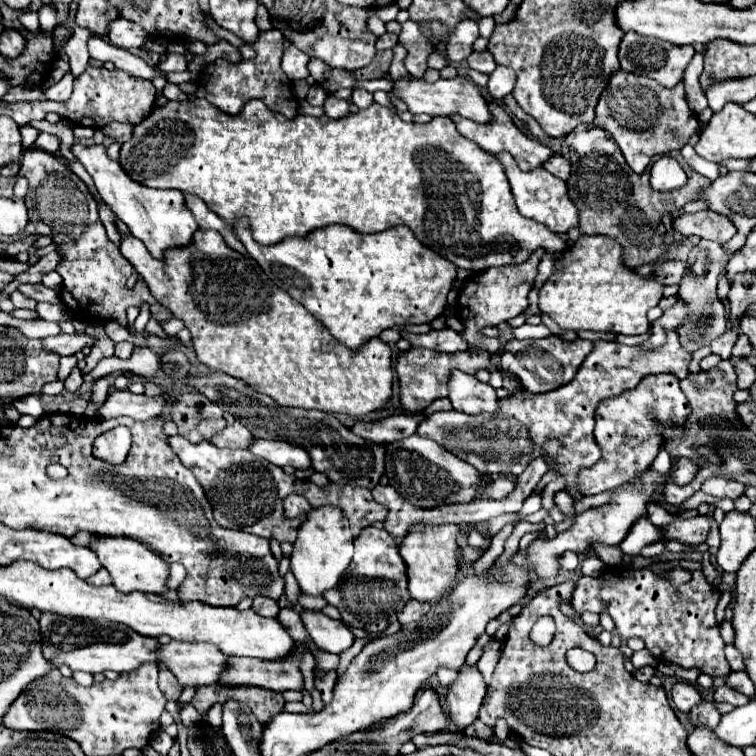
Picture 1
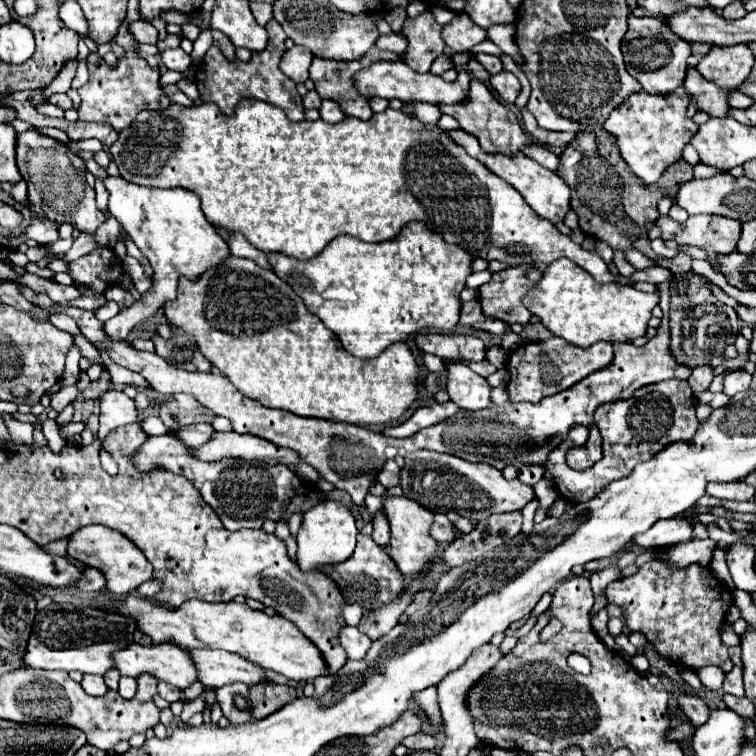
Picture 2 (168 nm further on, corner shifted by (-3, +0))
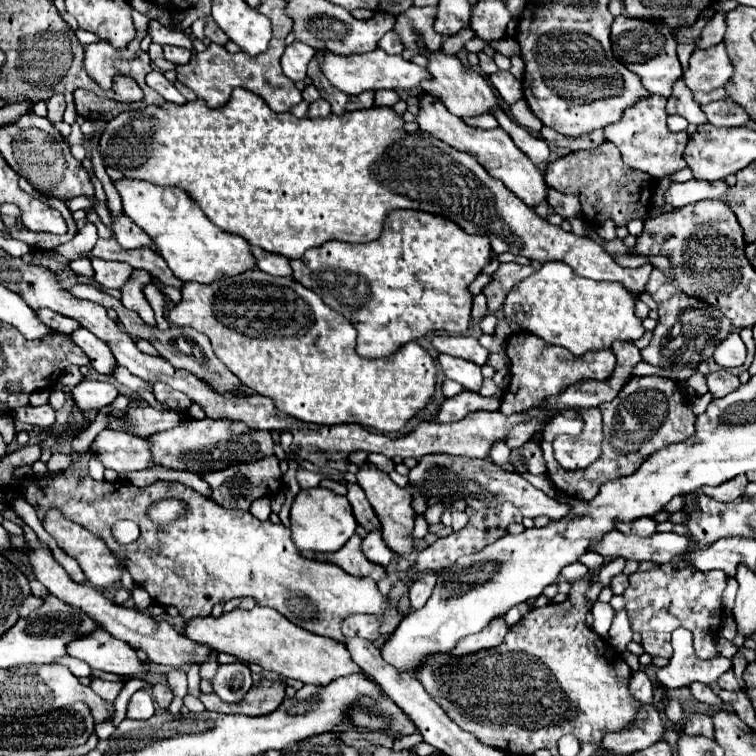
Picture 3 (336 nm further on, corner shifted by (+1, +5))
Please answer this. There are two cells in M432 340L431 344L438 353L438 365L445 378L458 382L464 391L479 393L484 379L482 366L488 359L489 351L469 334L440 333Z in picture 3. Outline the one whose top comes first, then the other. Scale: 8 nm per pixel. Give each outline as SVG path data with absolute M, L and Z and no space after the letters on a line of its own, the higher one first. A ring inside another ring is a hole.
M440 333L433 336L431 344L437 353L450 354L463 360L474 362L478 366L483 366L488 359L489 351L483 348L477 338L466 335L451 335Z
M438 353L438 362L446 379L458 382L464 391L479 393L484 379L482 366L469 362L469 360L463 360L463 358L442 353Z

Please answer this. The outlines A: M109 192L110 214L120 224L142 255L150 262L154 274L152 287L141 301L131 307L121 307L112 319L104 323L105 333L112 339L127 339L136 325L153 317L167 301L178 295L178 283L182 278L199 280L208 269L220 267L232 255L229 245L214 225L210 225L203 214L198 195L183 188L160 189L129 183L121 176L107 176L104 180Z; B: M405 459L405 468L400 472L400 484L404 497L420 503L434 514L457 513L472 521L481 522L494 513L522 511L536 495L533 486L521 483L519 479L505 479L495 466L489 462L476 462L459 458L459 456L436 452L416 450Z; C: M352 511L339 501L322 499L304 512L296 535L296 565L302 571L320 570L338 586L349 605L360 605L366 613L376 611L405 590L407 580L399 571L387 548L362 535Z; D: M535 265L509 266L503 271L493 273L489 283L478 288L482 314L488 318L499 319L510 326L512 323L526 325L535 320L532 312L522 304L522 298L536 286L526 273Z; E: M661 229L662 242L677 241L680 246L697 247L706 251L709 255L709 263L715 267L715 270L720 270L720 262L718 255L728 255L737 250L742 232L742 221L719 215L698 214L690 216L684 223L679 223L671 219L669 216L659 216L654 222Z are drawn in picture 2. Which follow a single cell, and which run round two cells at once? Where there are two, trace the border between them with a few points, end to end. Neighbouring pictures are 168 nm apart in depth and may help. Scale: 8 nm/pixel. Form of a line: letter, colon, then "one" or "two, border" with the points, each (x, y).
A: one
B: one
C: two, border (359, 532), (355, 536), (352, 553), (345, 561), (323, 566), (320, 570)
D: one
E: one

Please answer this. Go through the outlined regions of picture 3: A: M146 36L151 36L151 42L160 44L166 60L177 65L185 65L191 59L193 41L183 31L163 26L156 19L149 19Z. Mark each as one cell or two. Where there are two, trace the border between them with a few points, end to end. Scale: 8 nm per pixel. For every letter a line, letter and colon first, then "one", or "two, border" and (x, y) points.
A: two, border (161, 46), (165, 44), (179, 45), (186, 47), (190, 51)

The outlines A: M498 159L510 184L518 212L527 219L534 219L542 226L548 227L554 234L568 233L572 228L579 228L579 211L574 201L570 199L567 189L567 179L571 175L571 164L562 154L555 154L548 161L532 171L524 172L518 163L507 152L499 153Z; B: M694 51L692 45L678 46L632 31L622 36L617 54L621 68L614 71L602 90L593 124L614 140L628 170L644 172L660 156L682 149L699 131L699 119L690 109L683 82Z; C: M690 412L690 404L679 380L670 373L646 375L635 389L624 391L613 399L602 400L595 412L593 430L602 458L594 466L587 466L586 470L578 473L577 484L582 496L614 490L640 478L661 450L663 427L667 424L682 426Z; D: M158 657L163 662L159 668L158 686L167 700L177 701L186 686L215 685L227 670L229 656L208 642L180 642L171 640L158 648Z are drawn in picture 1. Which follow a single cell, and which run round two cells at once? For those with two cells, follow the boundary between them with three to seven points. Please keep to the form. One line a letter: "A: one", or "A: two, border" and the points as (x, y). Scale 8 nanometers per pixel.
A: two, border (542, 167), (554, 174), (566, 182)
B: two, border (620, 68), (653, 78), (668, 87), (674, 86), (682, 80)
C: one
D: two, border (163, 667), (166, 667), (183, 687)

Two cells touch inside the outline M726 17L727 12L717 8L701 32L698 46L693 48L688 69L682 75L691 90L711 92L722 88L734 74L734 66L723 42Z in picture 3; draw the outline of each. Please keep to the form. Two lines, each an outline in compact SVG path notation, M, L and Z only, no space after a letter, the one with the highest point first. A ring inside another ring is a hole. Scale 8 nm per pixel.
M716 9L715 15L711 17L711 20L705 25L705 29L701 32L696 49L707 49L710 46L723 42L727 28L726 17L727 12L725 10Z
M721 42L707 49L693 48L688 69L683 73L685 84L694 91L711 92L722 88L734 74L725 43Z

